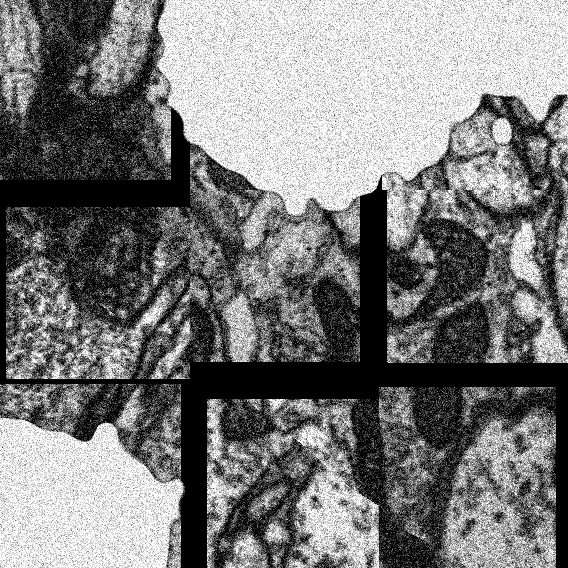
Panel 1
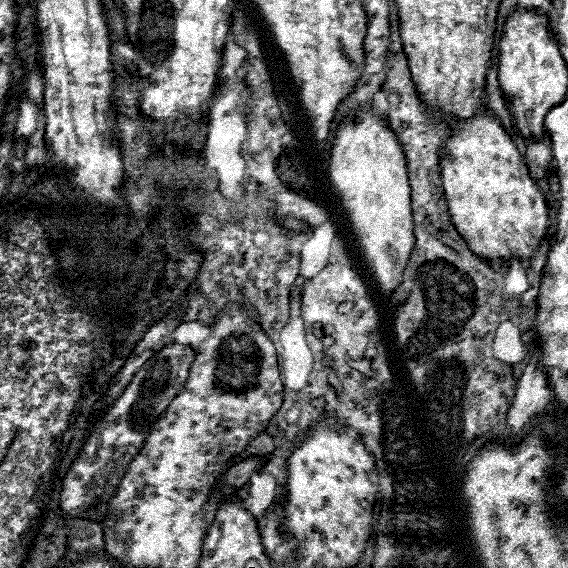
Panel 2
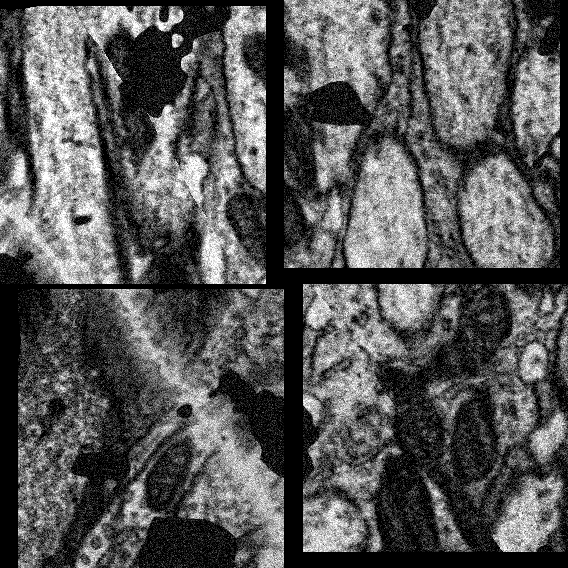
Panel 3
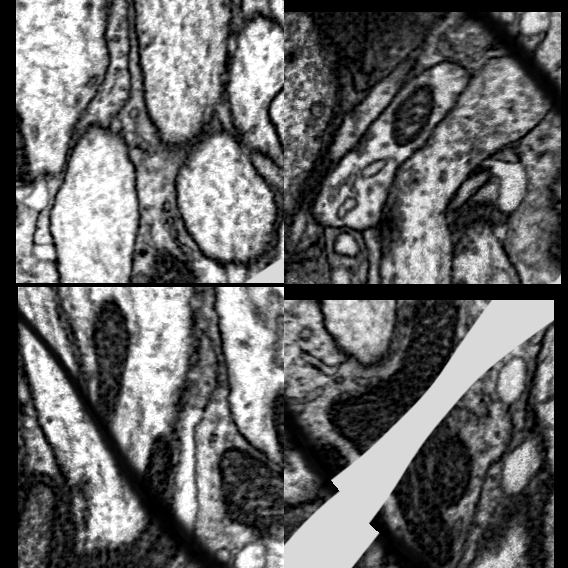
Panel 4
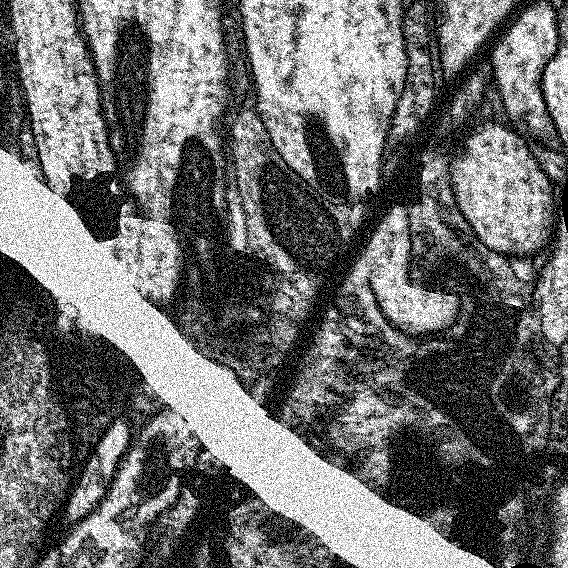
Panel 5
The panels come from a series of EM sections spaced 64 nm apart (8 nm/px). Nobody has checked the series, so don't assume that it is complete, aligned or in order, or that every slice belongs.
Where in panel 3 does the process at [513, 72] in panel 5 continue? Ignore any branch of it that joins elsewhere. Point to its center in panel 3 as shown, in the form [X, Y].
[544, 101]

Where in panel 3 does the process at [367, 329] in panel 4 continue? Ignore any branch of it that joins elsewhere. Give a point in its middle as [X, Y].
[386, 246]

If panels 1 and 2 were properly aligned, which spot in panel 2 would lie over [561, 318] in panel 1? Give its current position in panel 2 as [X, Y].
[550, 353]

